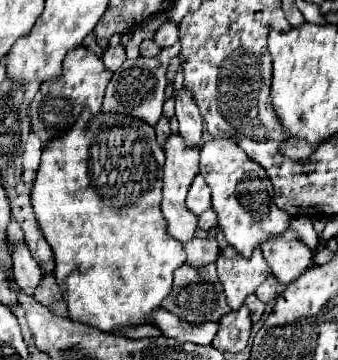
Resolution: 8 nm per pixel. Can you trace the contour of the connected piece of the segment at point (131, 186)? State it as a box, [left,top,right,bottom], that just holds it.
[31,110,185,332]

